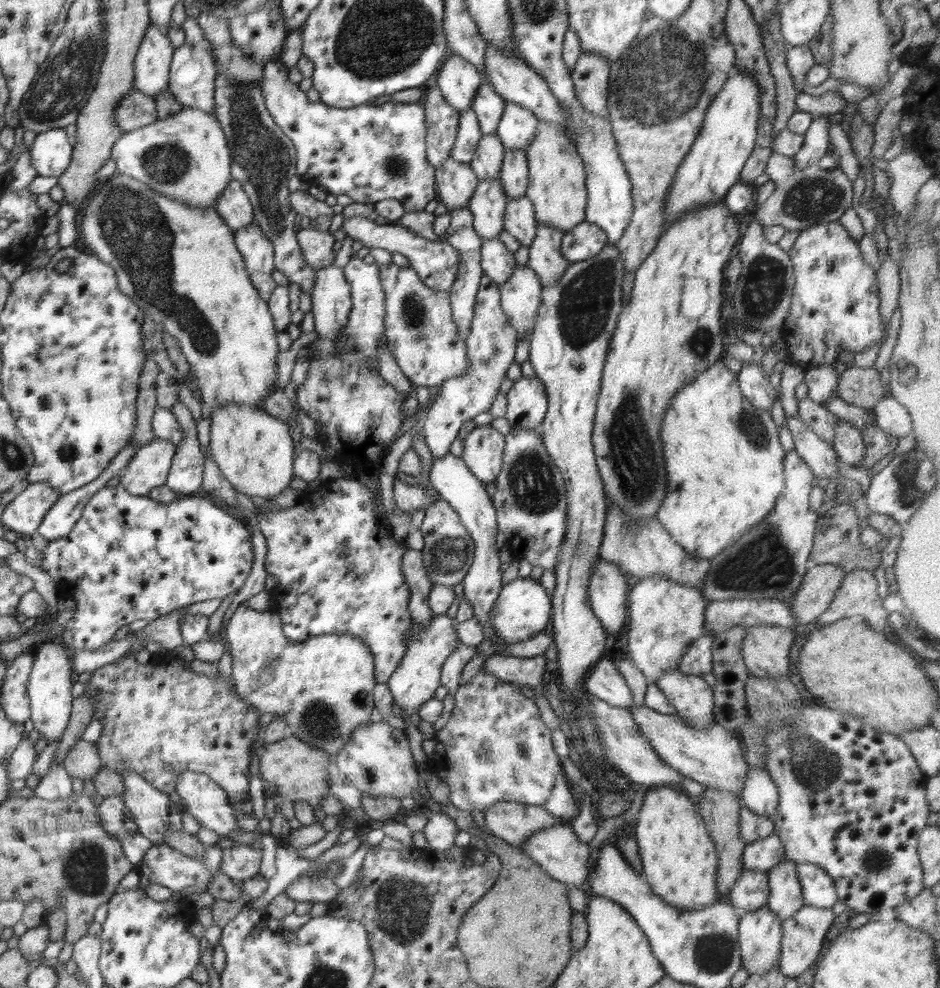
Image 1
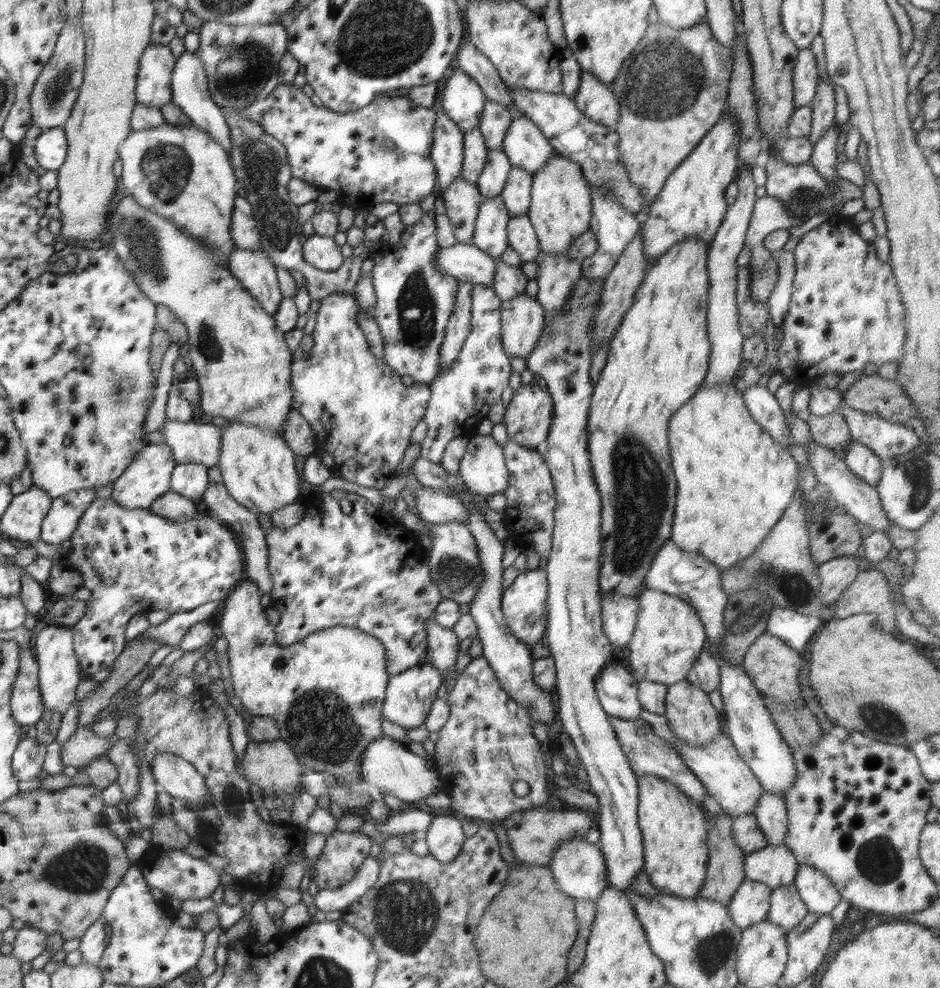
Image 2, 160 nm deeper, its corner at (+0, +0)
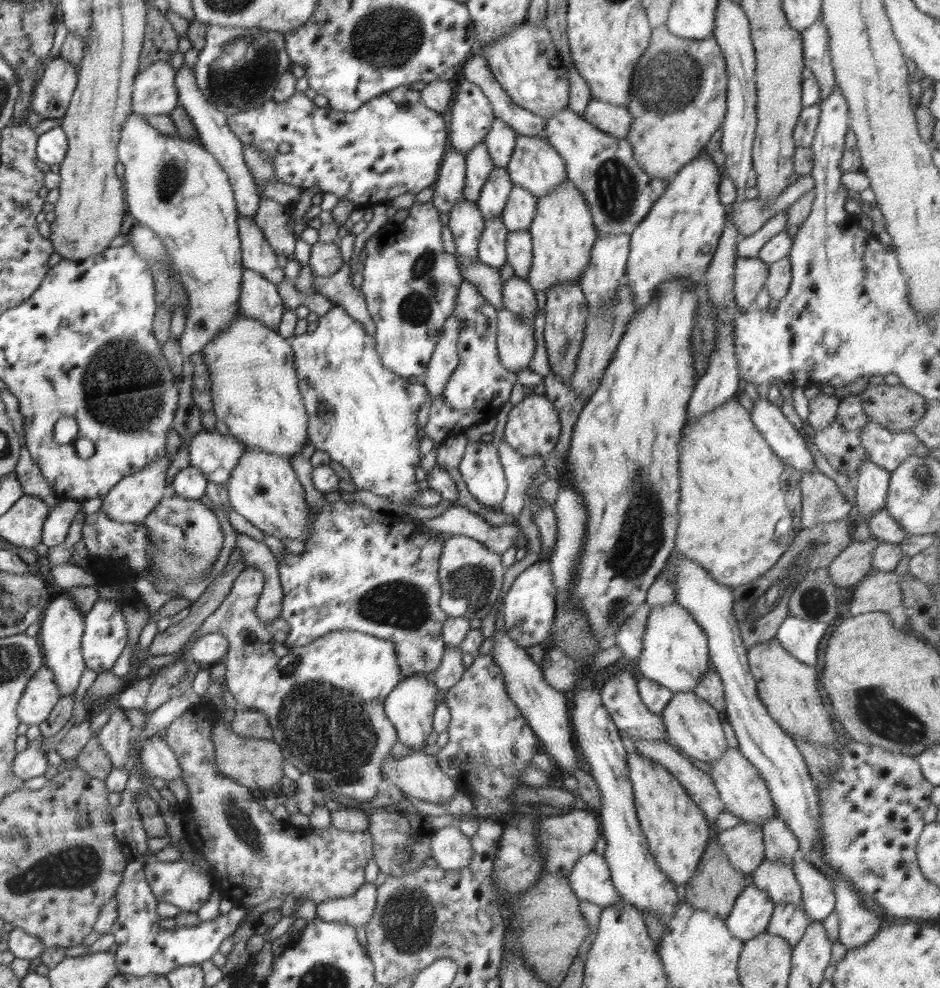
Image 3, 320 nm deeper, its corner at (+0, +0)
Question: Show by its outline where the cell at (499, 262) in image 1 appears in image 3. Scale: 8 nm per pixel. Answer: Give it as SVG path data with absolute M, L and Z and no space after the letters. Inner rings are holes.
M511 276L503 283L503 308L516 314L521 314L524 324L533 324L536 316L535 289L526 278Z

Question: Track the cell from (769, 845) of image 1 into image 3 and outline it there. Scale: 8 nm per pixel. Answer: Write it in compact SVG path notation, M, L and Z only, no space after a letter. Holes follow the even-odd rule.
M764 859L757 865L750 884L765 891L772 902L786 905L802 904L801 888L796 880L793 863L782 864Z

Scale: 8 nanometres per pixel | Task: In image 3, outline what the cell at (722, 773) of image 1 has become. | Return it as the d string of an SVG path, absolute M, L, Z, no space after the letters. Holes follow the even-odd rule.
M729 747L725 754L709 765L712 768L709 775L713 778L726 811L738 816L741 822L756 822L761 828L762 824L777 816L766 781L760 776L760 771L750 764L738 749Z

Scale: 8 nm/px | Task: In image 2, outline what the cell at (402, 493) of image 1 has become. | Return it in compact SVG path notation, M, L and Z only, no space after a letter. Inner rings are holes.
M422 487L414 490L416 510L426 523L446 524L447 522L466 523L469 519L467 506L458 497L448 496L444 487Z

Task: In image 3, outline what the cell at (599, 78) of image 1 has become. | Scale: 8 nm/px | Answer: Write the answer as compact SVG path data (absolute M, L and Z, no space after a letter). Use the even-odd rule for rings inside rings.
M593 97L587 104L584 117L592 126L620 139L626 138L633 121L627 107L616 106Z

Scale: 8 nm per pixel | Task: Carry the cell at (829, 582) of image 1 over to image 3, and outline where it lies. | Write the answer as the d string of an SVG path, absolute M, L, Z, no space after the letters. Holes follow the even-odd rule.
M872 534L863 541L853 540L830 565L829 575L837 588L848 588L857 585L872 572L872 555L878 545L877 537Z

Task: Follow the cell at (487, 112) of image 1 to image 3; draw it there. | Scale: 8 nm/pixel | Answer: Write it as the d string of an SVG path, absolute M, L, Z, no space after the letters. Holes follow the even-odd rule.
M495 118L483 142L495 166L506 167L516 144L517 132L503 120Z

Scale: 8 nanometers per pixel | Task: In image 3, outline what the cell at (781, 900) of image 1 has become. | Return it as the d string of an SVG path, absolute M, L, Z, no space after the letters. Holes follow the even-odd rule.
M776 903L766 932L770 935L782 937L794 949L804 936L806 928L812 922L813 920L806 915L802 904L786 905Z

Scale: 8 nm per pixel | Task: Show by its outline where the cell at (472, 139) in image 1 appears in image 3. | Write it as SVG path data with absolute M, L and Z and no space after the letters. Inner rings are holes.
M484 142L477 144L468 153L468 156L465 156L465 163L463 198L470 202L477 202L480 198L482 187L488 180L488 175L495 167Z

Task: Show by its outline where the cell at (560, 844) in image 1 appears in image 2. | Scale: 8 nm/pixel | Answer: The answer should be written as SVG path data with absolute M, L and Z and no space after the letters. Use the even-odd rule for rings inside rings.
M585 839L563 842L552 855L548 868L561 892L573 899L597 899L604 893L607 884L607 868L603 852L598 845L590 844Z

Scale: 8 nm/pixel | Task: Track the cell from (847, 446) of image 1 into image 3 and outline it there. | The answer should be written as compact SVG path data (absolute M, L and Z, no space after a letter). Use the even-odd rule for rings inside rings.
M866 459L853 482L856 489L855 521L862 521L886 506L891 472Z

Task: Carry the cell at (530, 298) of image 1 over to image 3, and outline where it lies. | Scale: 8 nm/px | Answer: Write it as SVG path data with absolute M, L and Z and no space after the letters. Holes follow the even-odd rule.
M502 308L497 312L497 349L500 364L518 372L528 367L534 350L534 325L524 324L521 314Z

